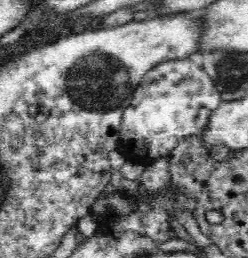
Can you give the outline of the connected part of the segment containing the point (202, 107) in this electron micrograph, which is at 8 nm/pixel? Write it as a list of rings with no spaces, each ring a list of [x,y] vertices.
[[[188,57],[185,59],[167,60],[156,65],[138,85],[132,100],[123,108],[122,126],[117,148],[127,159],[140,160],[148,163],[160,157],[168,157],[171,150],[181,144],[187,137],[203,132],[208,126],[211,112],[222,103],[222,97],[216,90],[211,76],[204,68],[197,66]]]

